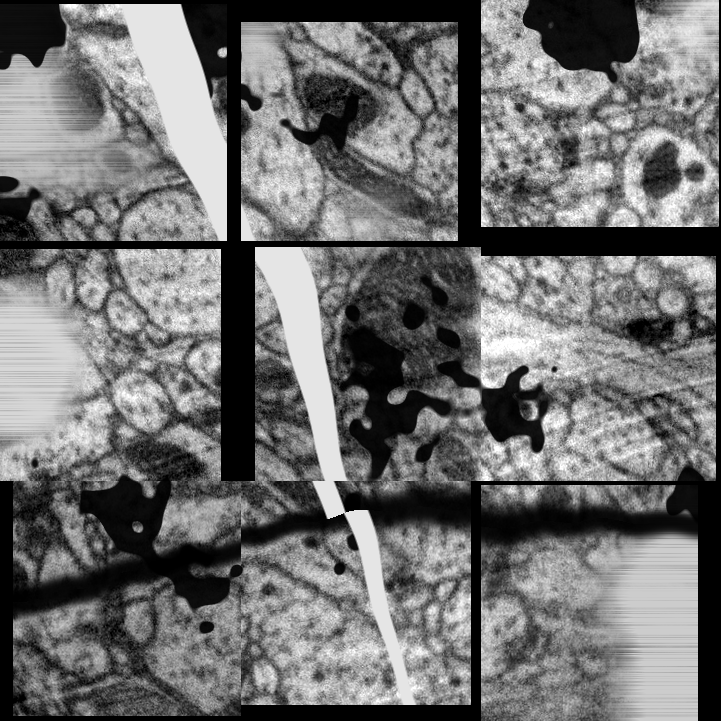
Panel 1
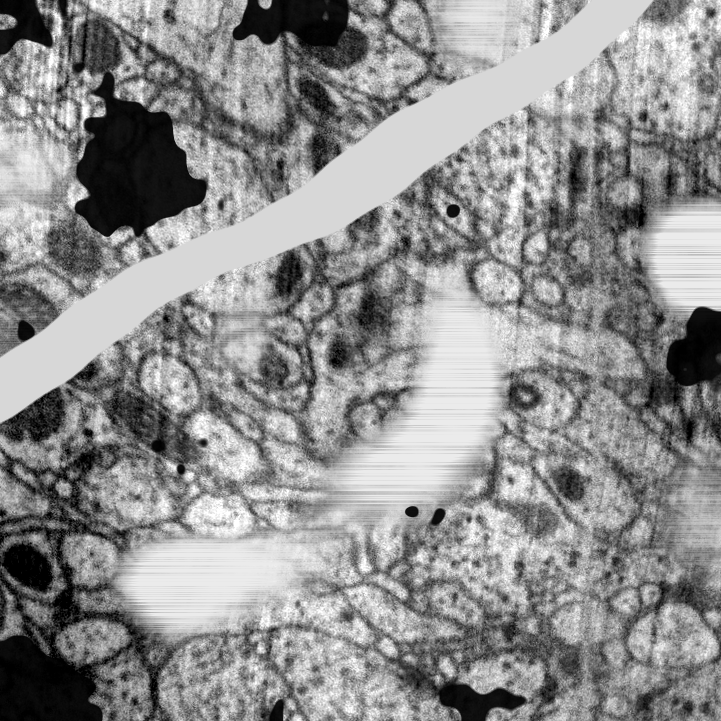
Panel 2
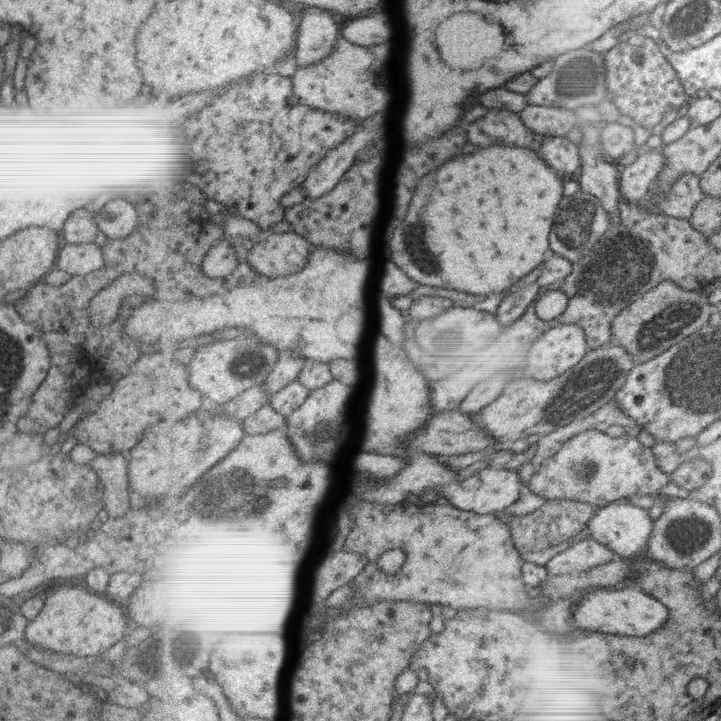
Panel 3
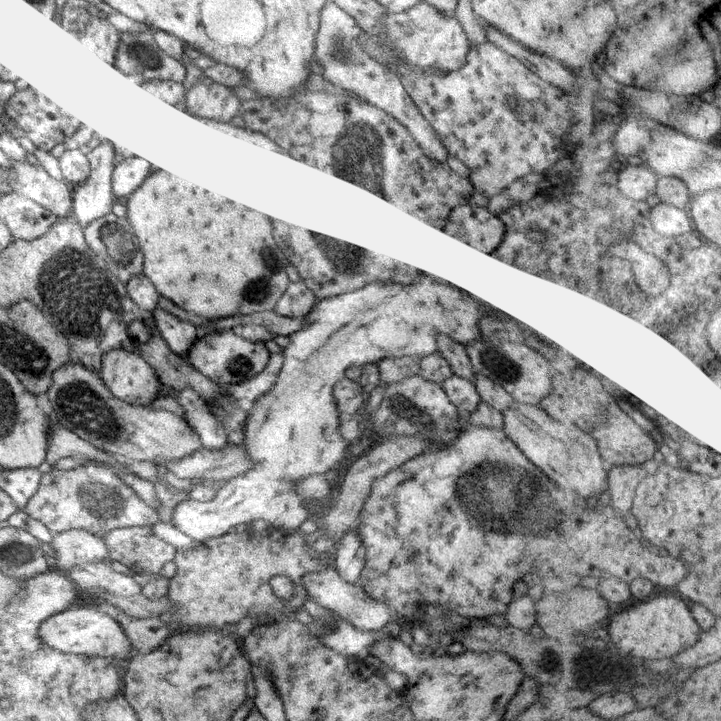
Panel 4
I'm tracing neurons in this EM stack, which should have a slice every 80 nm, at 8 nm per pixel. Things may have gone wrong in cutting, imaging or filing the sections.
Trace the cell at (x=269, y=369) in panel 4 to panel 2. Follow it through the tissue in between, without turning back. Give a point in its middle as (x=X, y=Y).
(x=293, y=400)

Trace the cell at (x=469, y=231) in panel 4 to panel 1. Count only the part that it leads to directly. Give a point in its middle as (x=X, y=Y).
(x=490, y=280)

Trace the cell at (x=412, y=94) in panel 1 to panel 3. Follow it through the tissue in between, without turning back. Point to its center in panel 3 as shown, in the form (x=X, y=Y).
(x=317, y=33)

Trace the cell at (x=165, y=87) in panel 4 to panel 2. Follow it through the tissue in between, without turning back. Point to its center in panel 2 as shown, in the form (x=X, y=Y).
(x=132, y=96)

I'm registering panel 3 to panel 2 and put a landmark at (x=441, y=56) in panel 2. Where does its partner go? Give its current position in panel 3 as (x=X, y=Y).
(x=284, y=82)

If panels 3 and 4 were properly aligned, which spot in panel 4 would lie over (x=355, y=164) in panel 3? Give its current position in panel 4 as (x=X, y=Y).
(x=407, y=136)

